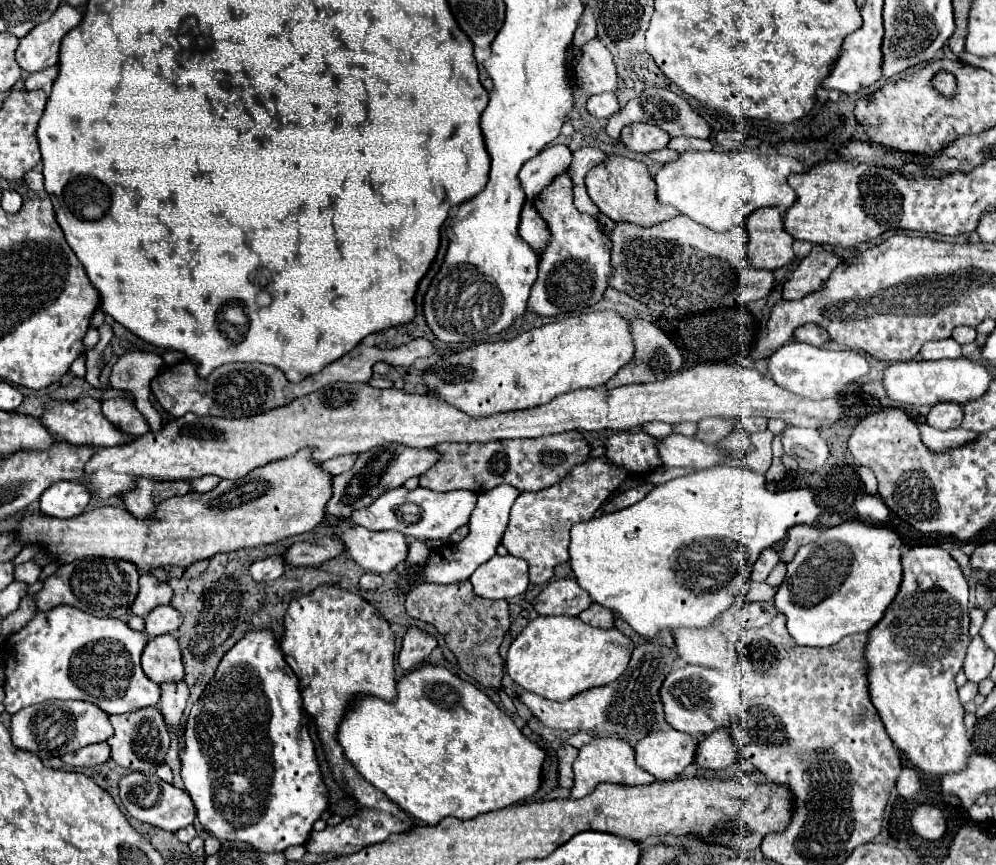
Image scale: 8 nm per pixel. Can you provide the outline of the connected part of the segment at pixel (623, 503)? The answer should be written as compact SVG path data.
M644 484L644 486L638 486L638 488L630 488L630 490L622 492L622 494L616 494L614 498L610 498L610 500L606 502L604 512L606 512L606 514L610 514L610 512L616 512L616 510L622 510L622 508L632 506L632 504L640 502L640 500L642 500L642 498L644 498L652 488L654 488L654 486Z

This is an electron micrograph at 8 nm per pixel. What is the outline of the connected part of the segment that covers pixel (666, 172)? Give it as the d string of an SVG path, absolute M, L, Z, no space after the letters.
M684 150L678 154L678 158L674 162L666 162L654 176L656 182L656 198L662 204L674 206L678 208L682 214L690 216L692 220L716 230L716 232L724 232L730 230L738 224L742 224L742 220L746 220L756 208L764 208L764 206L778 206L782 212L786 212L794 200L796 200L796 192L788 186L786 178L792 172L804 172L804 164L798 162L796 158L790 156L760 156L756 152L694 152L694 150Z

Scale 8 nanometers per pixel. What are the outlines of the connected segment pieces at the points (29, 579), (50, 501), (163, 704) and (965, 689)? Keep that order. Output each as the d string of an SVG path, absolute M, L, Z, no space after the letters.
M24 562L14 568L14 580L24 582L24 584L34 584L38 580L38 574L40 574L40 570L34 562Z
M54 482L40 496L40 510L52 518L74 518L84 512L90 500L90 492L80 482Z
M184 682L176 684L162 684L162 698L158 708L162 710L166 726L176 734L180 750L184 746L184 728L182 728L182 712L188 702L188 688Z
M967 681L964 686L958 689L959 699L962 704L972 701L978 694L978 685L976 683Z

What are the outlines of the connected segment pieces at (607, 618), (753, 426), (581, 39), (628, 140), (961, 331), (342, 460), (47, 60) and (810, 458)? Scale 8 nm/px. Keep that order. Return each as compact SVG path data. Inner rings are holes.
M592 602L590 608L586 608L582 614L580 614L580 620L590 624L590 626L596 626L596 628L612 628L614 626L614 614L612 610Z
M744 418L744 420L740 420L740 422L742 422L742 428L744 428L748 434L766 430L766 418Z
M584 6L584 12L582 12L582 18L580 18L580 24L578 24L578 30L574 34L572 44L576 48L582 48L594 36L596 36L596 20L594 20L594 14L592 14L590 6Z
M642 122L634 126L624 126L620 140L634 152L652 152L666 148L670 136L664 130L658 130L658 126L646 126Z
M958 326L958 328L952 332L952 338L954 338L958 344L968 344L968 342L974 342L974 340L976 340L976 330L970 328L970 326Z
M352 454L352 456L338 456L338 458L332 458L332 460L328 460L328 462L322 462L322 468L324 468L326 472L330 472L332 476L338 476L338 474L350 470L354 462L356 462L356 456L354 456L354 454Z
M60 4L52 18L38 24L26 38L20 40L16 50L16 62L24 72L40 72L50 66L58 66L60 40L72 28L82 22L82 12L70 4Z
M786 428L782 434L782 446L802 470L818 470L828 458L828 446L814 428Z

